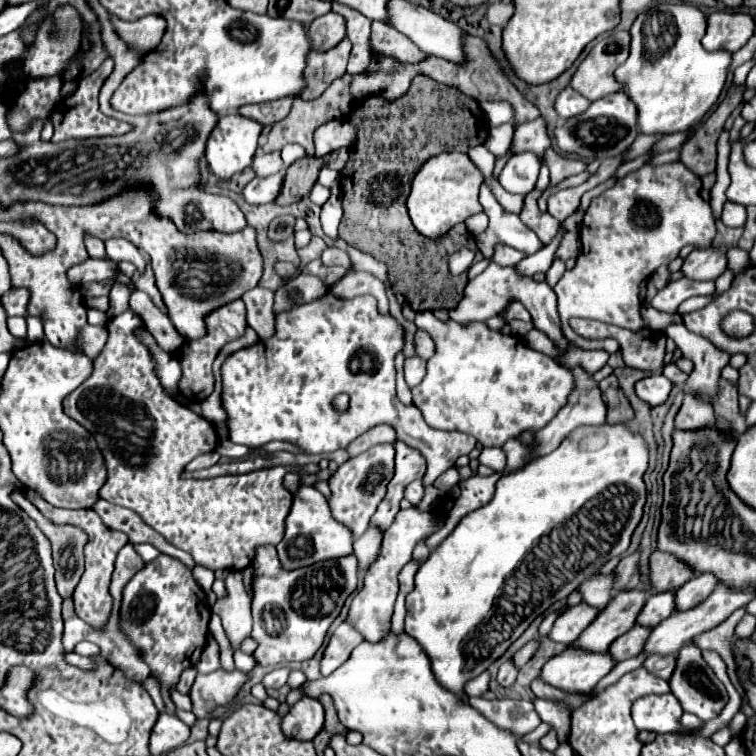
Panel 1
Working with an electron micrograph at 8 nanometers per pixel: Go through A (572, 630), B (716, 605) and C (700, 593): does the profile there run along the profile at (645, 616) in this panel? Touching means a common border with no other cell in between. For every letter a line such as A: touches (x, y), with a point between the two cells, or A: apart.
A: apart
B: touches (662, 619)
C: touches (673, 601)

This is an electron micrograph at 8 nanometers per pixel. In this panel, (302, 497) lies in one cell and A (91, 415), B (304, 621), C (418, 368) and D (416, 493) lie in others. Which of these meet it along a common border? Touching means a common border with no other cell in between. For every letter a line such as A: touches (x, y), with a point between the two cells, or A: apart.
A: touches (285, 520)
B: touches (309, 564)
C: apart
D: apart

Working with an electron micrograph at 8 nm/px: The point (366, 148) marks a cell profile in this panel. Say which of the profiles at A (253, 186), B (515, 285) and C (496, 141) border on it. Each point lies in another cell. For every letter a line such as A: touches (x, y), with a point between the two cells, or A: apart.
A: apart
B: touches (461, 298)
C: touches (488, 135)

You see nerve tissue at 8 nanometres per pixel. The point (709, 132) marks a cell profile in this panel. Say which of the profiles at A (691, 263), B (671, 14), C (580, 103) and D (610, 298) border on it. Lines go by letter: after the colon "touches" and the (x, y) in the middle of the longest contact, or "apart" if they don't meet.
A: apart
B: touches (704, 119)
C: apart
D: touches (689, 169)

